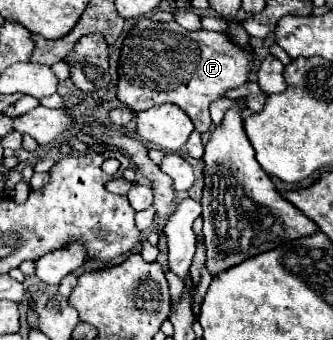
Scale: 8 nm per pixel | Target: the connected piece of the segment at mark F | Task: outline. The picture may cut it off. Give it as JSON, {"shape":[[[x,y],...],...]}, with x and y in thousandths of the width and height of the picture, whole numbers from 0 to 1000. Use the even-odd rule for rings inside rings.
{"shape":[[[423,50],[381,97],[357,156],[351,291],[405,332],[495,297],[526,303],[580,350],[586,385],[622,391],[634,379],[634,297],[664,291],[682,262],[748,238],[760,185],[760,156],[712,138],[676,97],[562,91],[526,62],[465,68]]]}

